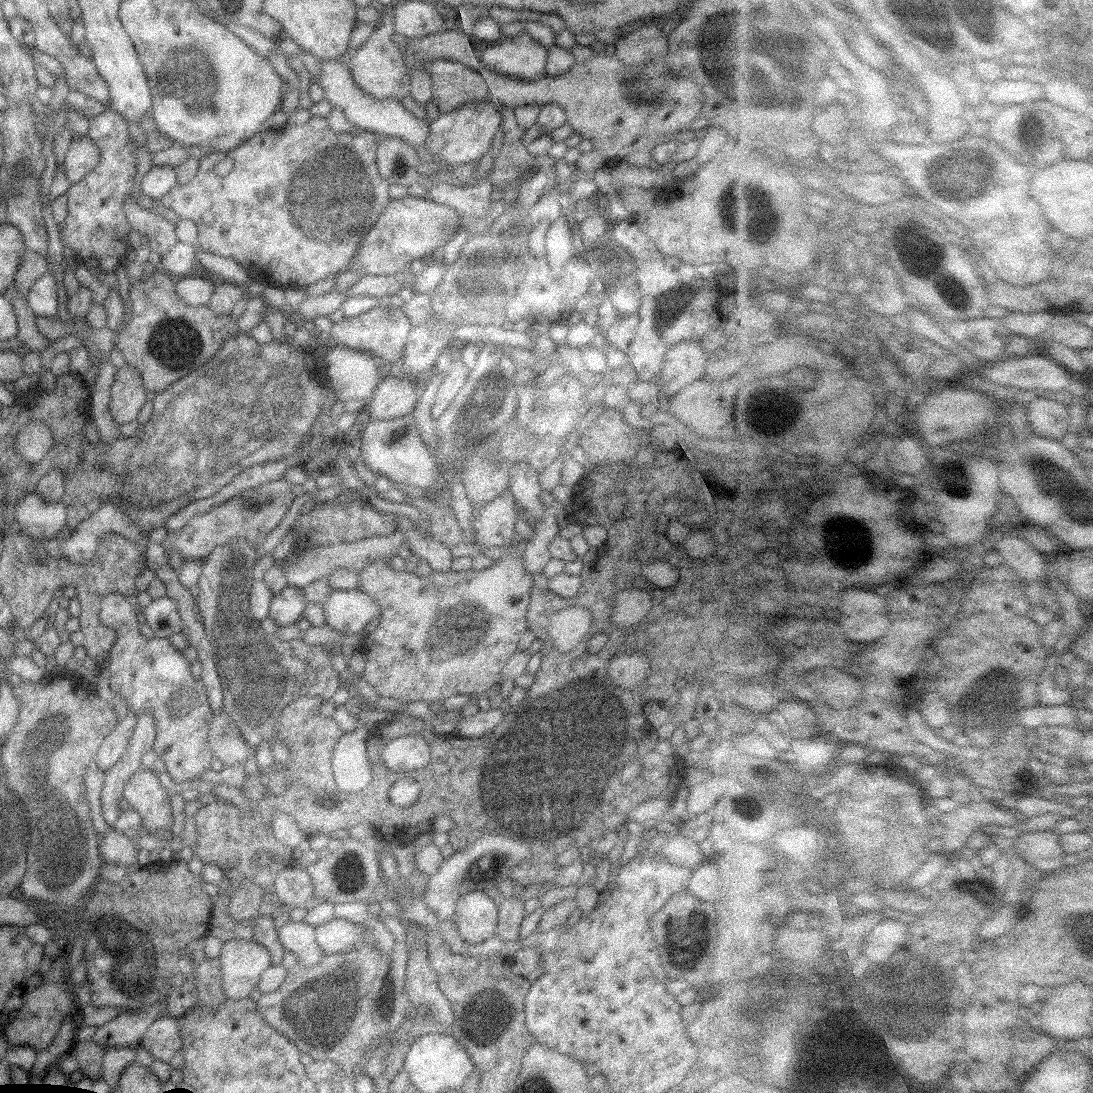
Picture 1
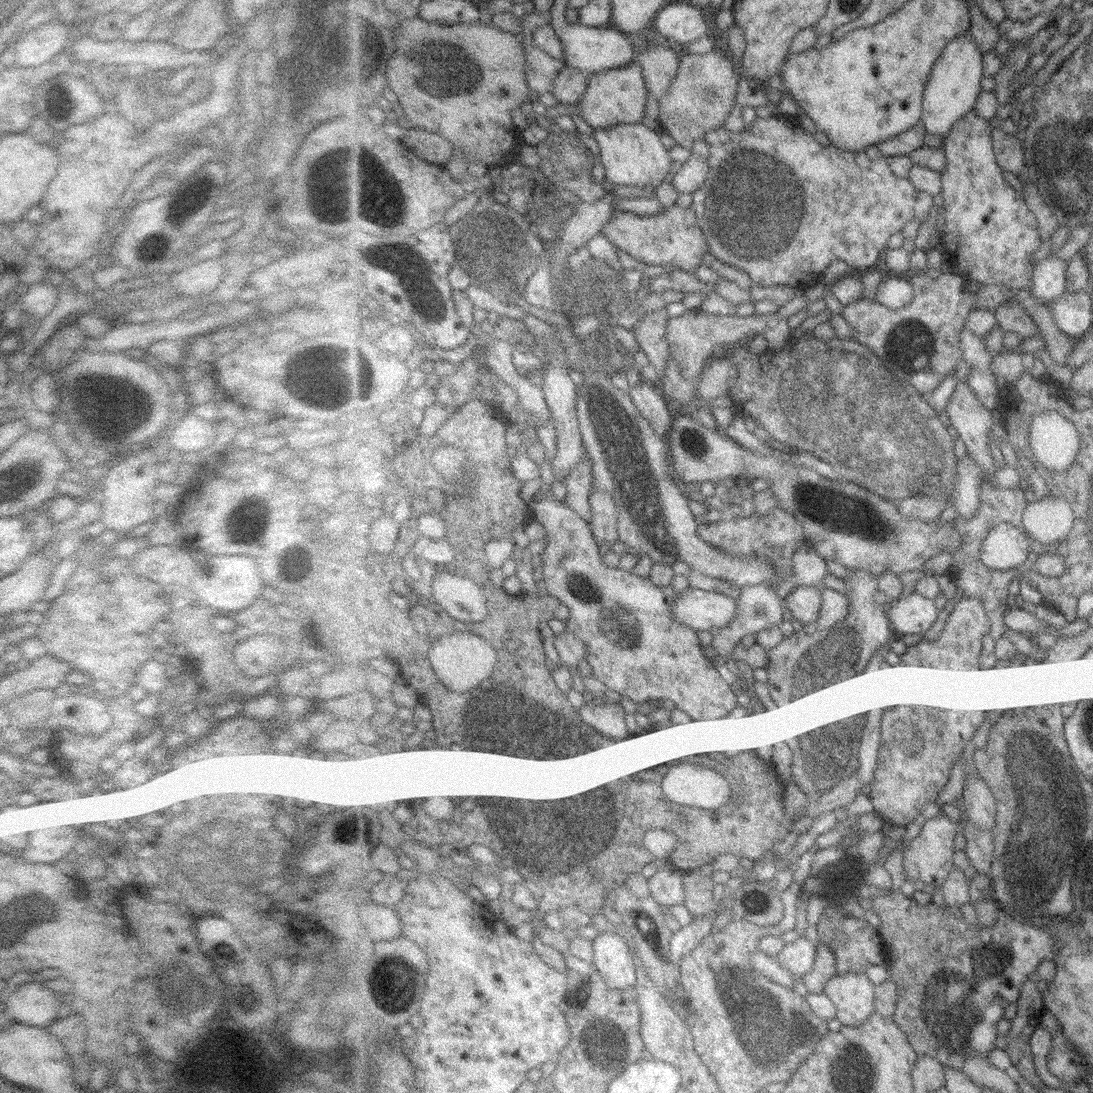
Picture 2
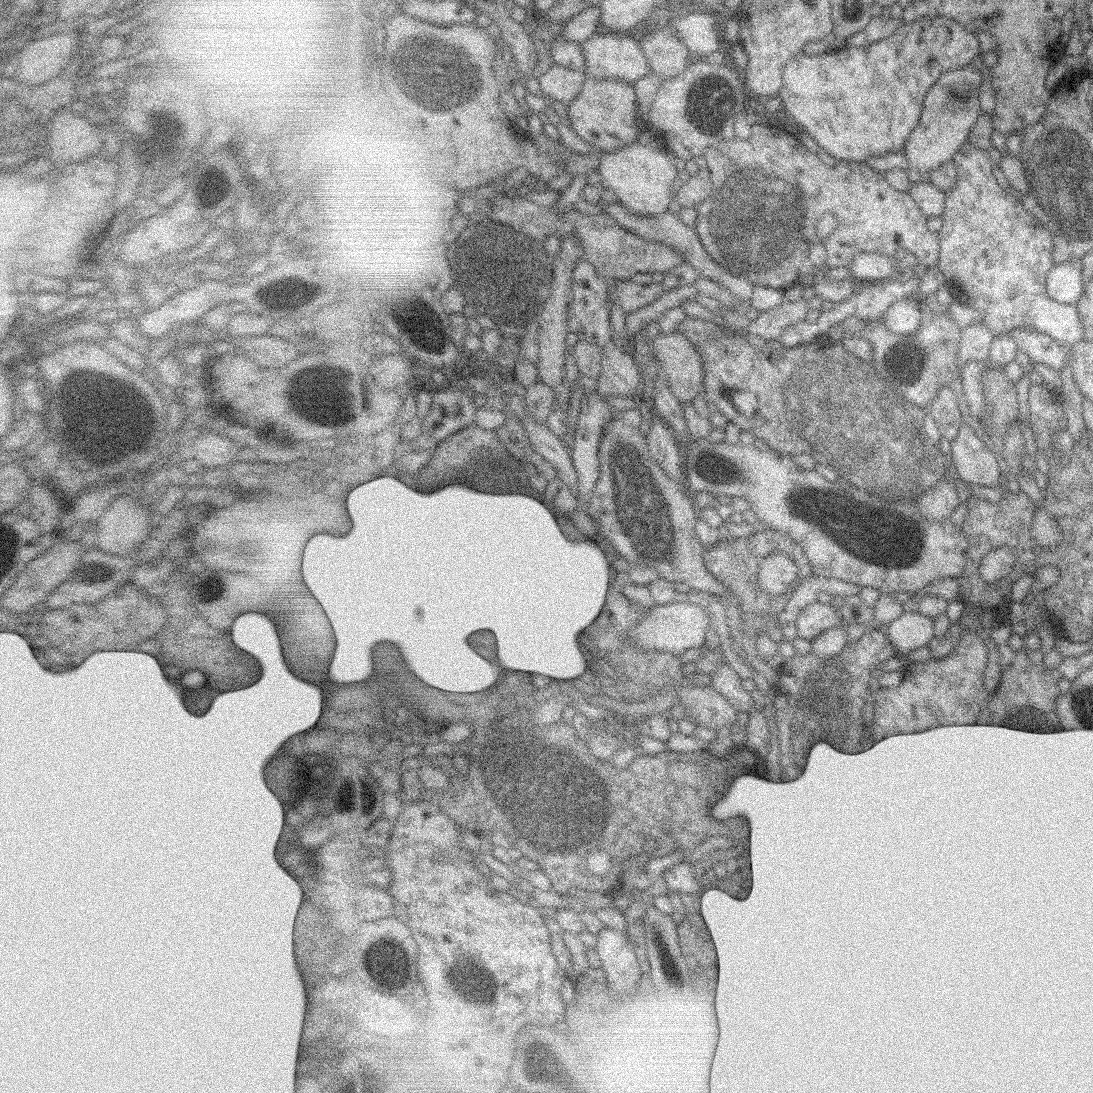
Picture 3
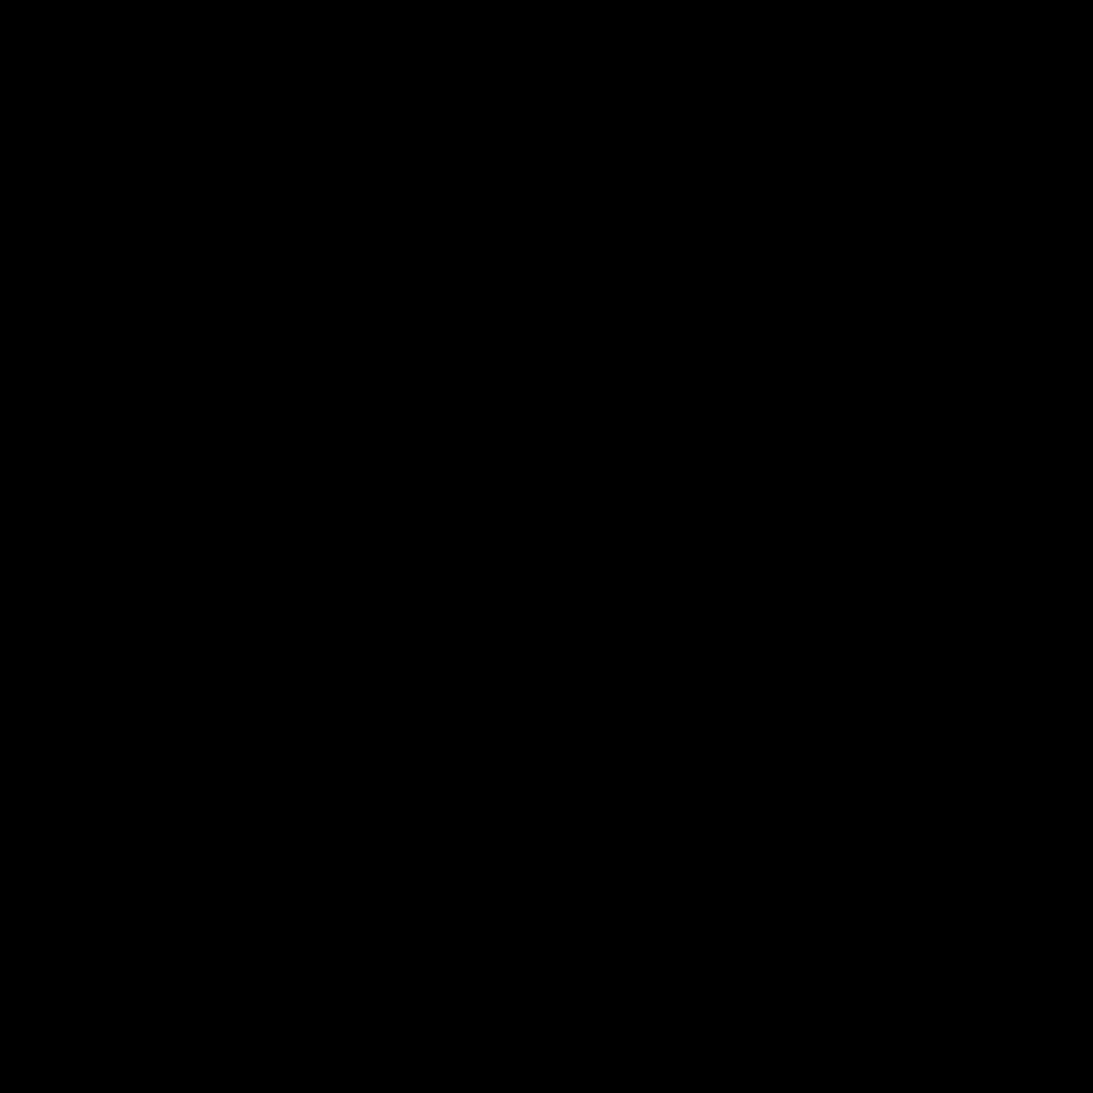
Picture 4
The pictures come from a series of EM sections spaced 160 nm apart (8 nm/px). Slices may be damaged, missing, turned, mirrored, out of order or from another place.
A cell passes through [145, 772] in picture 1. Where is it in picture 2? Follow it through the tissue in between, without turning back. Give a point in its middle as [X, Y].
[930, 858]

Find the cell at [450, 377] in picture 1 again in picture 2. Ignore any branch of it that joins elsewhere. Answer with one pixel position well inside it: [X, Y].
[654, 408]

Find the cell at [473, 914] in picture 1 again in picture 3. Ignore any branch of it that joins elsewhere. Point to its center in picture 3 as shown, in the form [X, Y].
[619, 960]

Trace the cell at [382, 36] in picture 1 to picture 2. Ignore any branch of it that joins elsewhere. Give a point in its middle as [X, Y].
[706, 89]

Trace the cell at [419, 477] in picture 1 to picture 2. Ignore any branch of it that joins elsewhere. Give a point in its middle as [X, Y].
[847, 525]

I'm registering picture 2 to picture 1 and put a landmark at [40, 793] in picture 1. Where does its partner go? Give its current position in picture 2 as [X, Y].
[1049, 827]

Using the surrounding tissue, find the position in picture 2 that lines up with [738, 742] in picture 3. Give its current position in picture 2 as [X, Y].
[740, 756]

